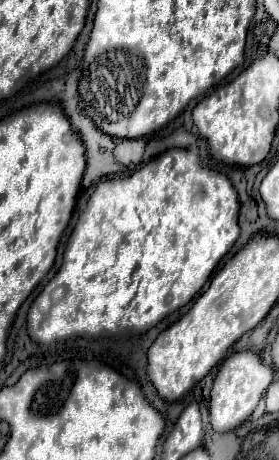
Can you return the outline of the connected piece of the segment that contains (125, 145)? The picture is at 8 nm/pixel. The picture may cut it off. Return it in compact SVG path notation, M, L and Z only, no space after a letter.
M124 139L118 143L114 155L120 165L134 167L142 161L144 149L146 149L146 139Z

